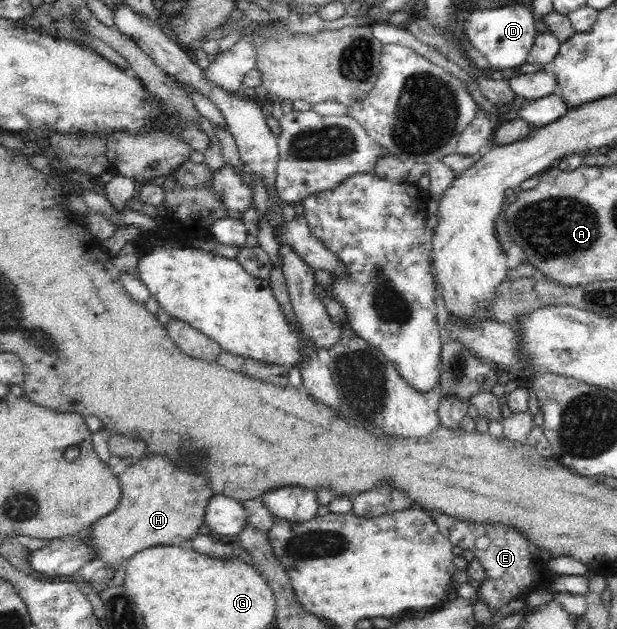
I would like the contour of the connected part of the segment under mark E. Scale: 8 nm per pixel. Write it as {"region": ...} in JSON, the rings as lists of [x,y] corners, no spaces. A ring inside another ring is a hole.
{"region":[[[426,508],[426,513],[437,520],[438,530],[454,547],[461,548],[468,557],[478,559],[485,568],[485,578],[479,581],[477,600],[488,605],[490,613],[504,609],[516,597],[524,598],[526,592],[548,590],[550,570],[546,563],[538,558],[538,549],[516,530],[507,530],[504,526],[489,526],[482,523],[467,523],[440,515]]]}

